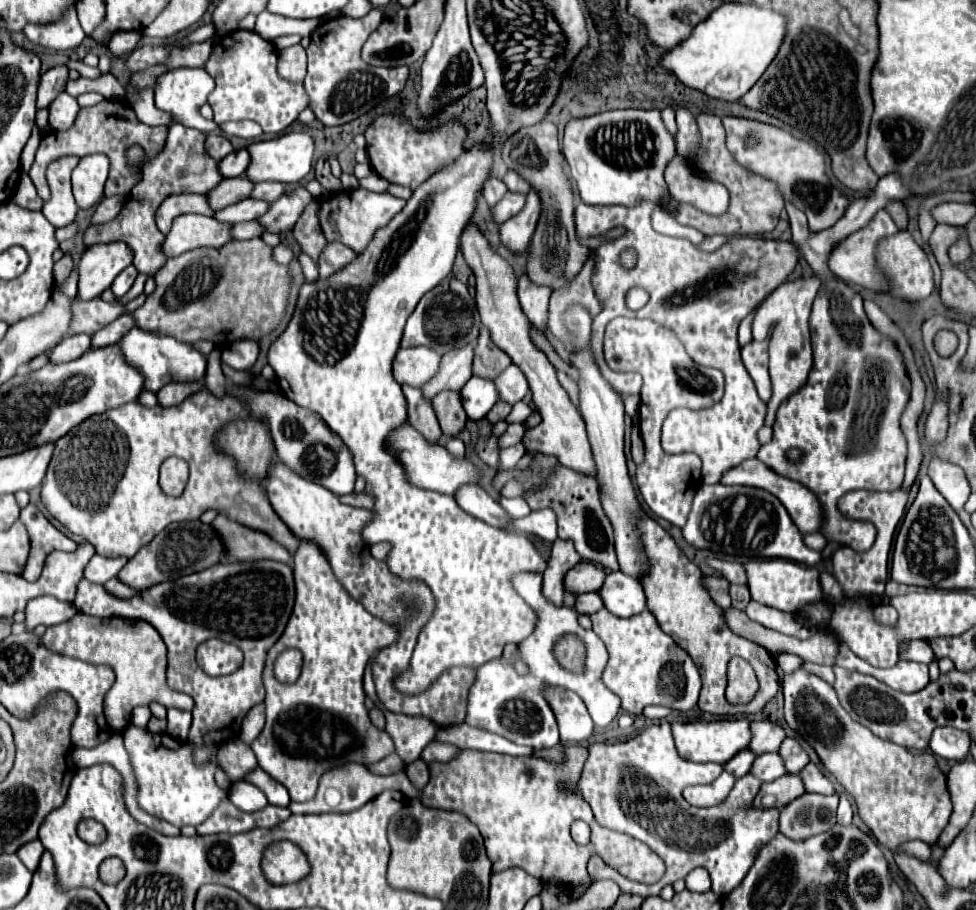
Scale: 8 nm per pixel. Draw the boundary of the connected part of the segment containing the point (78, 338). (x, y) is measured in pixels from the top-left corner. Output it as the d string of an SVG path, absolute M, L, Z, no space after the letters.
M77 333L71 337L65 337L61 343L57 343L49 353L47 359L49 363L65 363L81 357L89 349L89 335Z

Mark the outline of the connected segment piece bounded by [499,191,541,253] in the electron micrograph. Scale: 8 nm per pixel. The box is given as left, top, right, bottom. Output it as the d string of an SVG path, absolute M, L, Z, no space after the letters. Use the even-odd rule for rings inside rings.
M529 191L527 203L519 211L519 215L513 215L499 227L499 239L503 247L507 247L513 253L525 253L529 239L533 237L539 213L541 213L539 195L535 191Z

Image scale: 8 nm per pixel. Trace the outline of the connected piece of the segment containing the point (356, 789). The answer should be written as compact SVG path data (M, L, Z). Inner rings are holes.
M345 763L345 765L333 767L333 769L329 769L327 773L321 775L317 793L315 793L315 797L311 801L291 803L289 809L293 813L349 813L349 811L355 811L355 809L363 807L367 801L371 801L373 797L377 797L383 789L391 789L391 787L397 789L397 791L401 791L409 799L419 797L419 791L409 783L405 771L399 771L399 773L389 775L389 777L381 777L381 775L373 775L371 771L367 771L365 765Z

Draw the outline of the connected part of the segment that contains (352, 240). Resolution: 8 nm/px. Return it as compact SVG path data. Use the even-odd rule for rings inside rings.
M357 187L353 191L345 189L339 193L327 193L317 201L319 201L317 219L319 219L325 239L339 241L351 247L355 253L361 253L367 247L377 227L383 227L383 223L389 223L389 219L393 219L393 215L397 215L405 207L403 199L397 199L389 193L373 193L363 187Z

